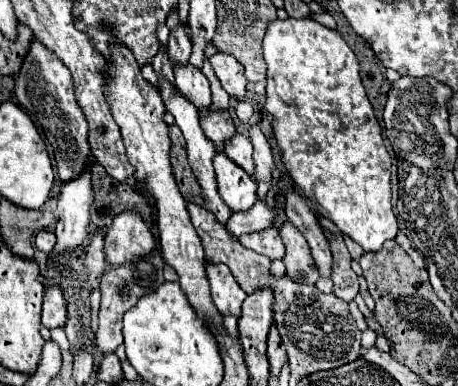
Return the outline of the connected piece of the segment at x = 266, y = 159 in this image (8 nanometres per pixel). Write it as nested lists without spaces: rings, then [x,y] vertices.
[[[255,125],[251,127],[249,139],[255,147],[253,161],[255,161],[255,181],[257,181],[257,199],[265,201],[265,195],[271,187],[271,169],[273,169],[273,153],[267,143],[267,137],[261,133],[261,129]]]

